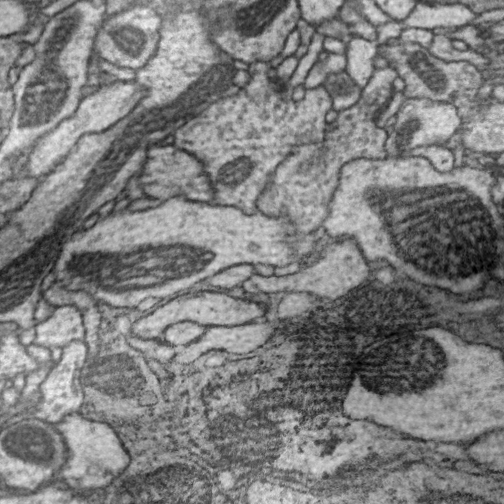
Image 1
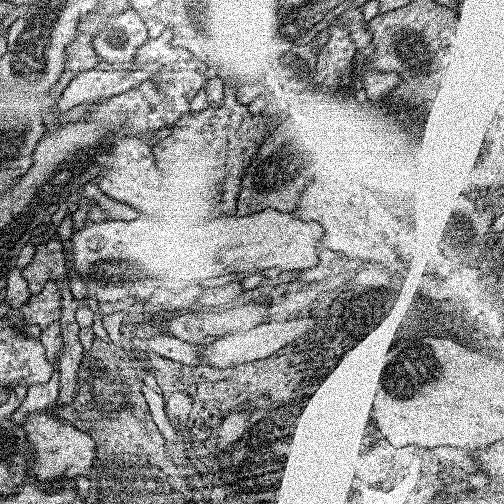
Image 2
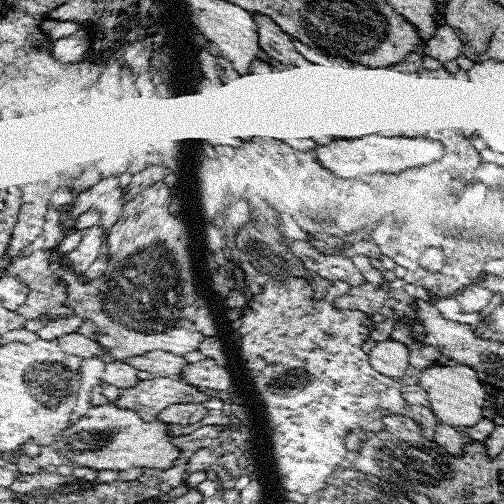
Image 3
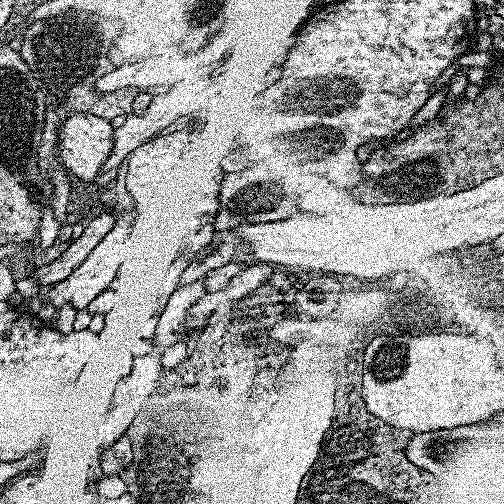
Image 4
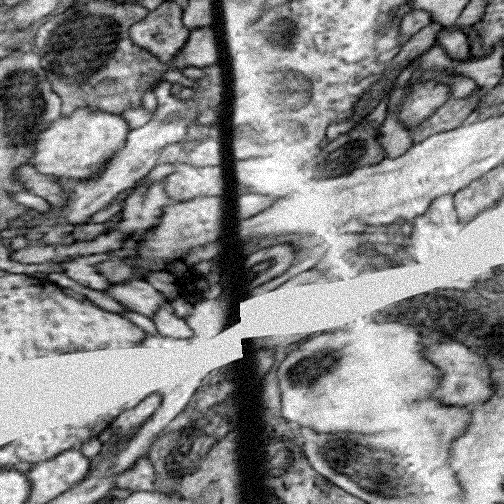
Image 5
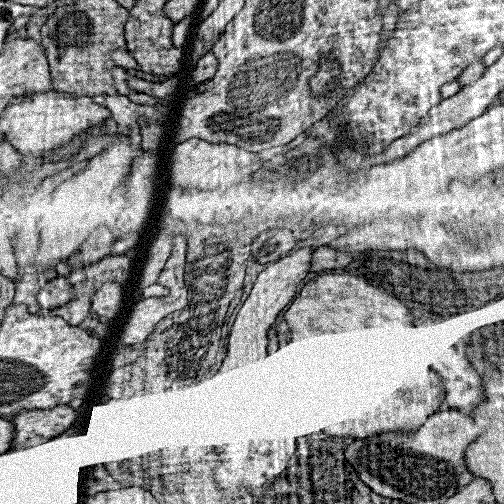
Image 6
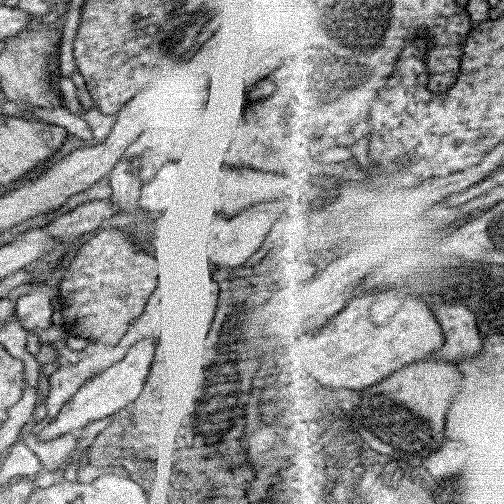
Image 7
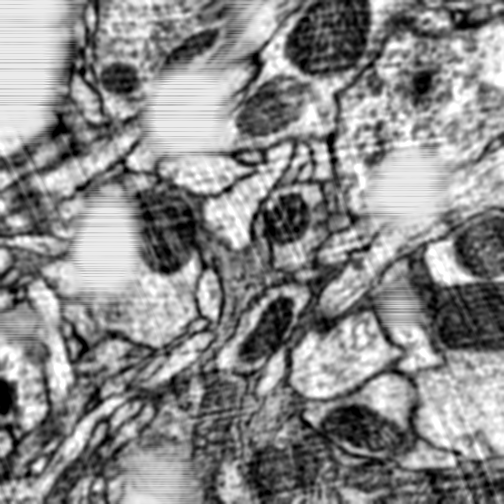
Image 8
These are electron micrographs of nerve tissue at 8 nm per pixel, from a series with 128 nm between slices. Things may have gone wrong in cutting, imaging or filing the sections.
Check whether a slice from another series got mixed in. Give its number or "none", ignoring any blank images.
3

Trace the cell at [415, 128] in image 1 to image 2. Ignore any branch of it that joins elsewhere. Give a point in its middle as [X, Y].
[379, 85]

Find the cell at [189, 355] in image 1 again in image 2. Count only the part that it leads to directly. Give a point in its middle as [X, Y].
[254, 345]

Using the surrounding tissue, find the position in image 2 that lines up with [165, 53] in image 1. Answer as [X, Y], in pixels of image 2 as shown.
[150, 48]

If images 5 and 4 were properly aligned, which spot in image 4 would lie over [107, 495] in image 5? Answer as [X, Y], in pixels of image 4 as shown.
[91, 485]

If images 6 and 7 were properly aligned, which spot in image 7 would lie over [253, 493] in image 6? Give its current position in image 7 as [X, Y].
[254, 483]

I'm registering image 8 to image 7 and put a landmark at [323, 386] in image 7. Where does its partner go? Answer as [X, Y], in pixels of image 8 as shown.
[305, 398]

